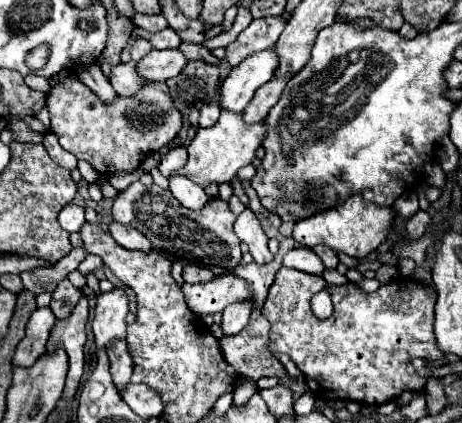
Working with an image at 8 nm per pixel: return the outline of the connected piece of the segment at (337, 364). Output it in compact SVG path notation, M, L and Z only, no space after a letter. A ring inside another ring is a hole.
M282 267L262 307L262 313L268 317L272 325L268 353L274 357L280 353L286 353L296 363L296 367L304 373L308 389L312 391L316 399L358 401L366 405L380 405L380 403L400 397L406 389L424 387L420 383L420 375L412 367L414 357L442 361L444 353L440 351L436 337L434 337L434 305L436 305L436 289L412 277L392 279L390 283L382 285L378 291L366 293L356 283L334 287L334 285L328 285L318 275L308 275L296 269ZM324 287L328 287L332 295L334 313L328 319L318 319L312 313L310 299Z

